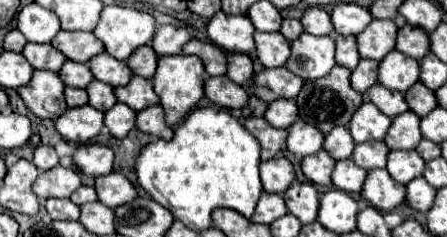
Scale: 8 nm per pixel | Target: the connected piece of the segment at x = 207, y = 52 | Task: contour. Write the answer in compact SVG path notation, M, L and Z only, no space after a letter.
M192 38L190 42L184 44L182 52L184 54L198 56L204 62L204 68L206 68L206 72L210 76L216 76L216 74L222 74L224 76L224 72L226 72L226 56L212 42L202 42L202 40Z

